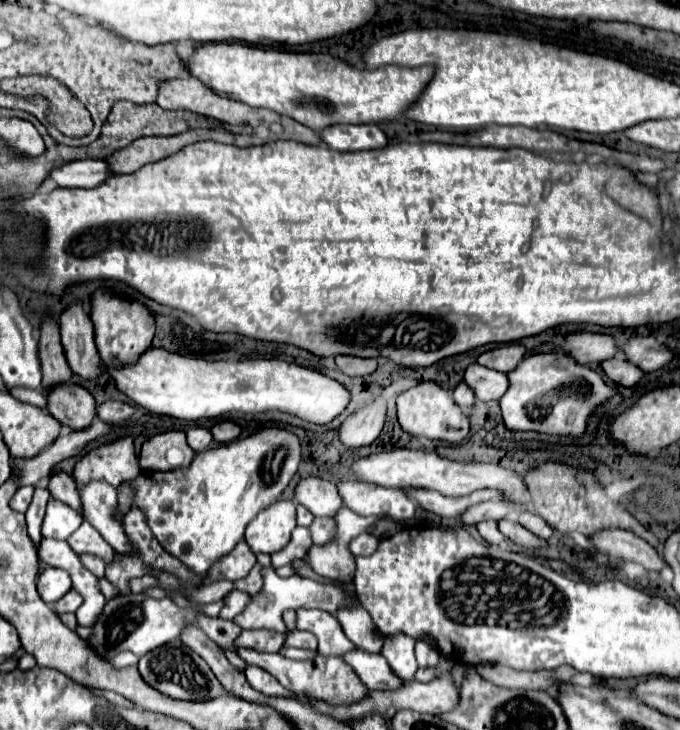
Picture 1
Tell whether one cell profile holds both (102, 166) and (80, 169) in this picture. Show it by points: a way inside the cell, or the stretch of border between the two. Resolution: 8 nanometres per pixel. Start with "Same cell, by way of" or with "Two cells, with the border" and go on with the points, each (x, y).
Same cell, by way of (98, 166)

